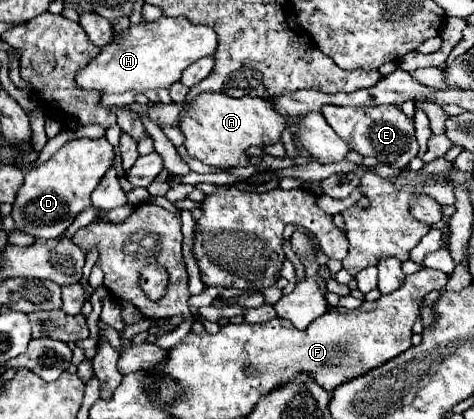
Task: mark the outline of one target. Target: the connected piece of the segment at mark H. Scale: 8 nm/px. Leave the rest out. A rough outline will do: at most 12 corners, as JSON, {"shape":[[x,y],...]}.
{"shape":[[185,17],[129,25],[77,71],[101,95],[169,89],[217,35]]}

